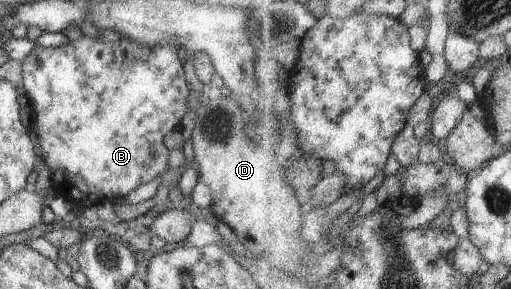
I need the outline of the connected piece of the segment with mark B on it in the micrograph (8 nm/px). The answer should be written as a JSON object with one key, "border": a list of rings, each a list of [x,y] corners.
{"border":[[[99,30],[94,38],[83,35],[81,39],[68,40],[64,45],[57,48],[36,46],[22,59],[20,62],[21,84],[32,111],[30,127],[38,137],[42,160],[49,167],[49,179],[56,195],[65,197],[70,203],[74,203],[80,209],[88,208],[89,205],[92,206],[93,203],[96,204],[102,199],[113,203],[117,197],[124,197],[130,190],[137,188],[140,184],[149,182],[152,178],[165,171],[169,149],[164,146],[162,137],[171,129],[179,128],[180,119],[191,103],[191,96],[188,85],[184,80],[182,65],[180,65],[177,57],[178,51],[178,47],[173,45],[163,46],[162,48],[148,48],[135,44],[118,32]]]}

